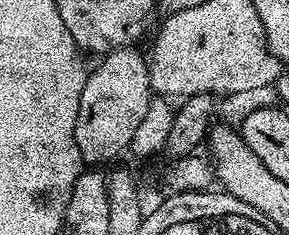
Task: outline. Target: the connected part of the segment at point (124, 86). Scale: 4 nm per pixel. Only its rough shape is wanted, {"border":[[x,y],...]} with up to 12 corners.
{"border":[[130,50],[104,54],[79,95],[75,143],[105,167],[151,100]]}

